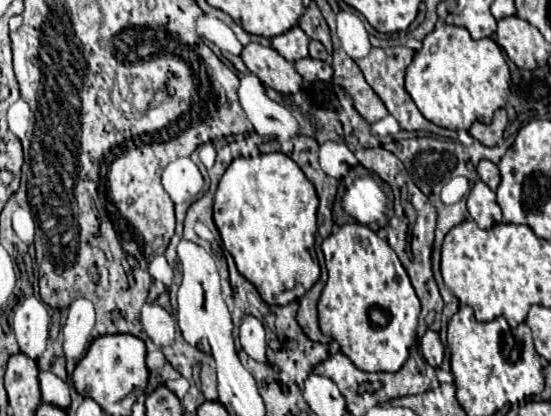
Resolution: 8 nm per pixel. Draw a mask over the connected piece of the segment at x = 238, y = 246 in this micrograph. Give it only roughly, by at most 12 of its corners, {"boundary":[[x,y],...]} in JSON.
{"boundary":[[285,154],[237,158],[213,220],[271,306],[319,278],[317,194]]}

